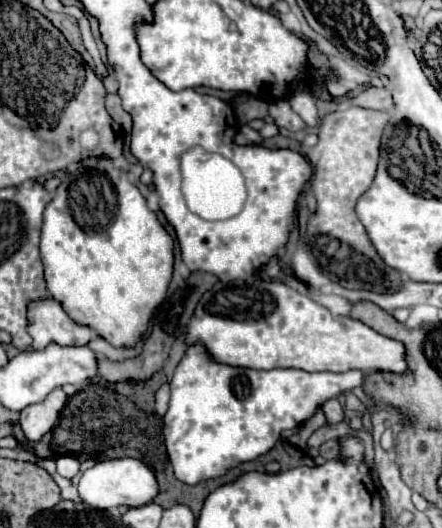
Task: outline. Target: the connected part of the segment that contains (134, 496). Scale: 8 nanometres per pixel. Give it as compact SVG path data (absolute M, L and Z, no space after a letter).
M135 458L103 460L81 474L77 490L81 500L97 510L111 510L117 506L135 508L135 506L153 502L153 498L157 496L157 480L155 480L155 474L141 460L135 460Z

